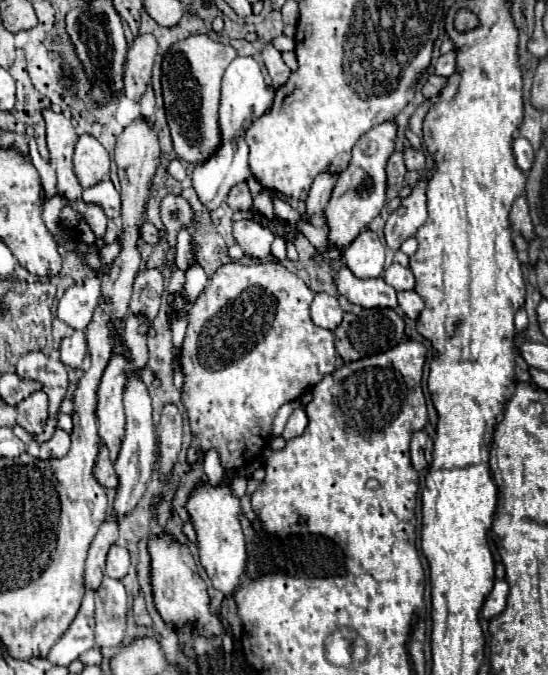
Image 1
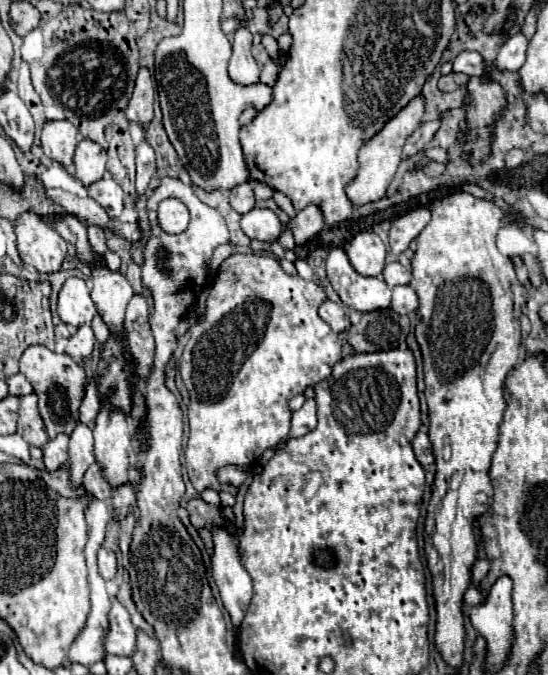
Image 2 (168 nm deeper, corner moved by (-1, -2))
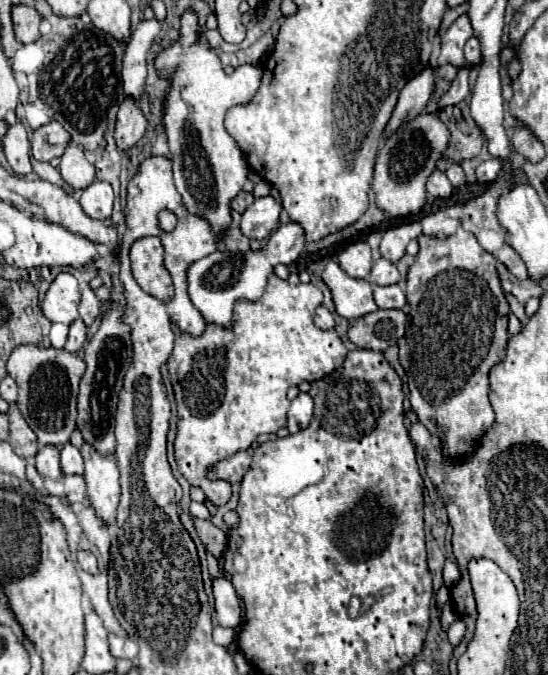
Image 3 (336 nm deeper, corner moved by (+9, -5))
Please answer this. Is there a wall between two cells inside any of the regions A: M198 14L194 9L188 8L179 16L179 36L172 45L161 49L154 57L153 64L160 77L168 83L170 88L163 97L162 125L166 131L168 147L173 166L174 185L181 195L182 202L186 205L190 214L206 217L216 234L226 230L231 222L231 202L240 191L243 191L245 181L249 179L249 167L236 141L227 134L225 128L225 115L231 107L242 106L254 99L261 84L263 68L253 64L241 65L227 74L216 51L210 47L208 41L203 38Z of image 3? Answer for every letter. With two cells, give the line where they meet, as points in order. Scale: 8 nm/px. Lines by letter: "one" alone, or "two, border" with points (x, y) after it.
A: one

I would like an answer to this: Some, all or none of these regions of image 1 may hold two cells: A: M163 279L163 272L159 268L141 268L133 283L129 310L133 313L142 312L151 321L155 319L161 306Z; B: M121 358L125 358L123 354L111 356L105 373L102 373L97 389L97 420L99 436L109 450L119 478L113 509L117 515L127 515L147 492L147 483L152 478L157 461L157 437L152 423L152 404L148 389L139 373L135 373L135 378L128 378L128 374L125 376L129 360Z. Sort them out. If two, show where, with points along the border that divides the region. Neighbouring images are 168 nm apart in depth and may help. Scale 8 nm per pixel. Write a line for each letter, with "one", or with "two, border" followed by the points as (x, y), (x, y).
A: one
B: two, border (127, 377), (121, 397), (125, 415), (124, 435), (121, 438), (121, 445), (114, 461)

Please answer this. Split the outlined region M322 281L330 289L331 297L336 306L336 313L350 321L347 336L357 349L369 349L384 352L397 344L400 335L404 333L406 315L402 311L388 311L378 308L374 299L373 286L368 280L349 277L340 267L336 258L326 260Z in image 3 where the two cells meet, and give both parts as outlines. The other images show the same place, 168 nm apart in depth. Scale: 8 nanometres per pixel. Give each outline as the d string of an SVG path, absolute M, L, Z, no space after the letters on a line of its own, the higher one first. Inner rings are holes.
M334 257L326 260L325 266L322 281L330 289L336 313L340 317L353 321L377 311L373 286L368 280L349 277Z
M378 308L350 321L347 336L357 349L369 349L384 352L397 344L404 333L406 315L402 311L388 311Z

